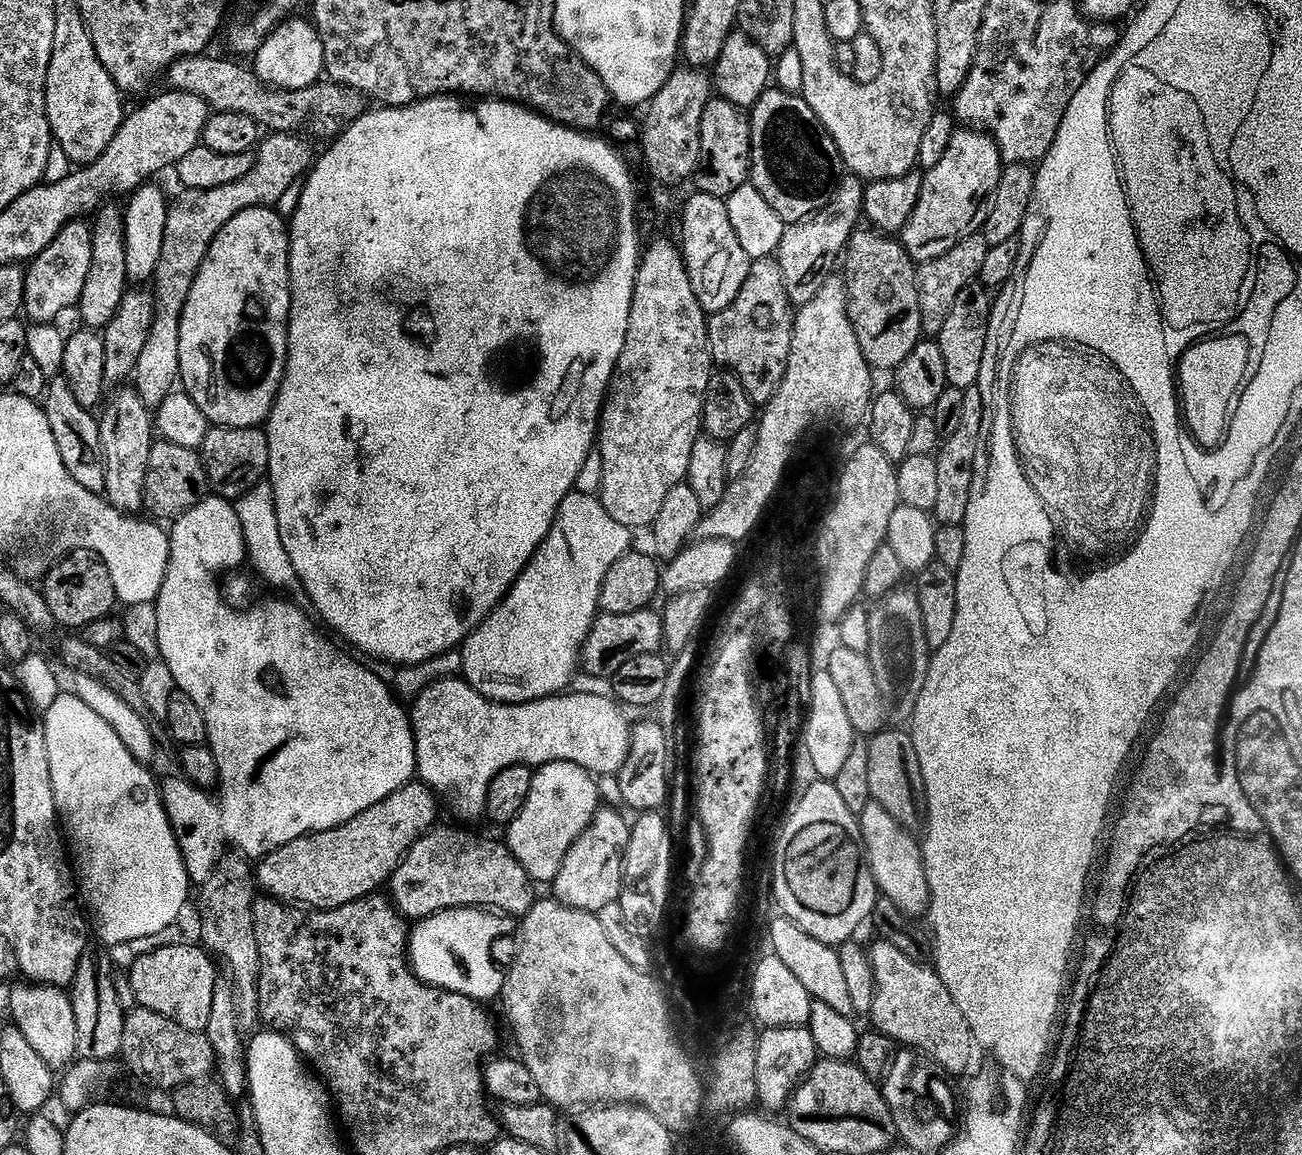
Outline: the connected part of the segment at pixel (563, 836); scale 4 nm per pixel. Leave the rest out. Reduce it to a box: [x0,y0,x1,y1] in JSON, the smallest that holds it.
[506,760,601,886]

